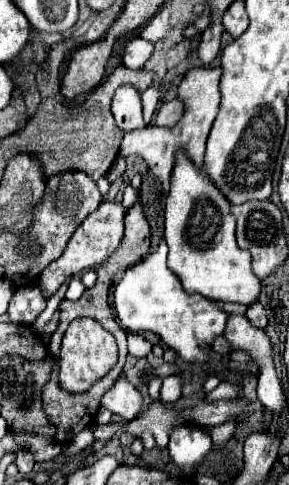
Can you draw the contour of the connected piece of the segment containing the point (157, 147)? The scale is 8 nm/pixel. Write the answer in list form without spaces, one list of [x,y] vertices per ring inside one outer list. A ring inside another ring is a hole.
[[[221,67],[213,68],[195,68],[191,70],[183,82],[179,84],[179,92],[177,96],[181,100],[185,100],[185,114],[179,120],[179,124],[175,128],[155,128],[151,132],[143,132],[143,130],[133,130],[129,134],[125,134],[123,142],[121,142],[121,156],[129,156],[129,154],[141,154],[143,160],[147,162],[151,174],[161,182],[161,188],[165,194],[169,194],[169,178],[171,178],[171,170],[175,166],[175,156],[179,150],[183,150],[189,158],[195,160],[195,166],[203,166],[203,154],[205,154],[205,140],[209,136],[211,124],[218,114],[221,94],[219,90],[219,81],[221,78]]]

